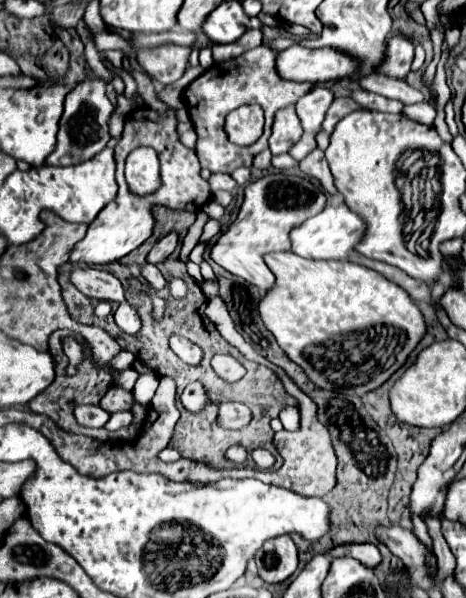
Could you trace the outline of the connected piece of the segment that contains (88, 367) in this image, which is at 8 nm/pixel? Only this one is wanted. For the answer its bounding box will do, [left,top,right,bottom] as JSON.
[28,331,112,433]

